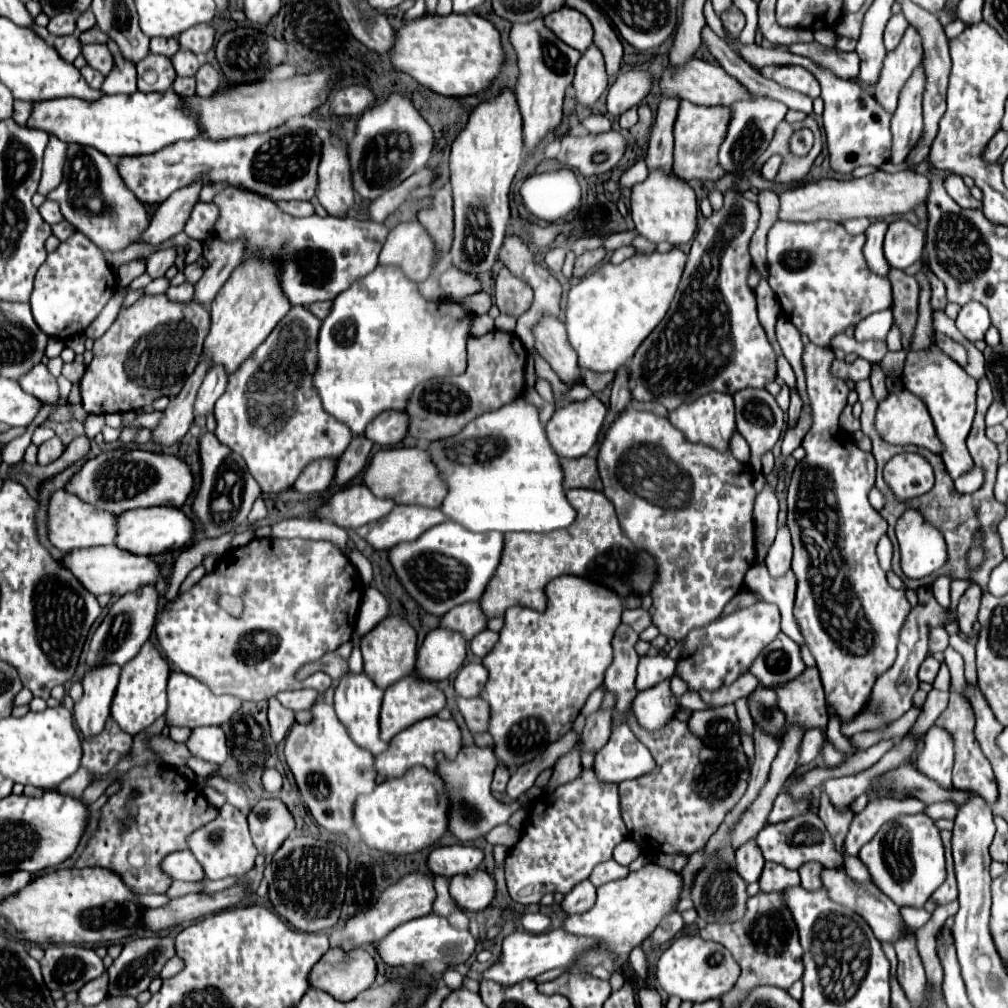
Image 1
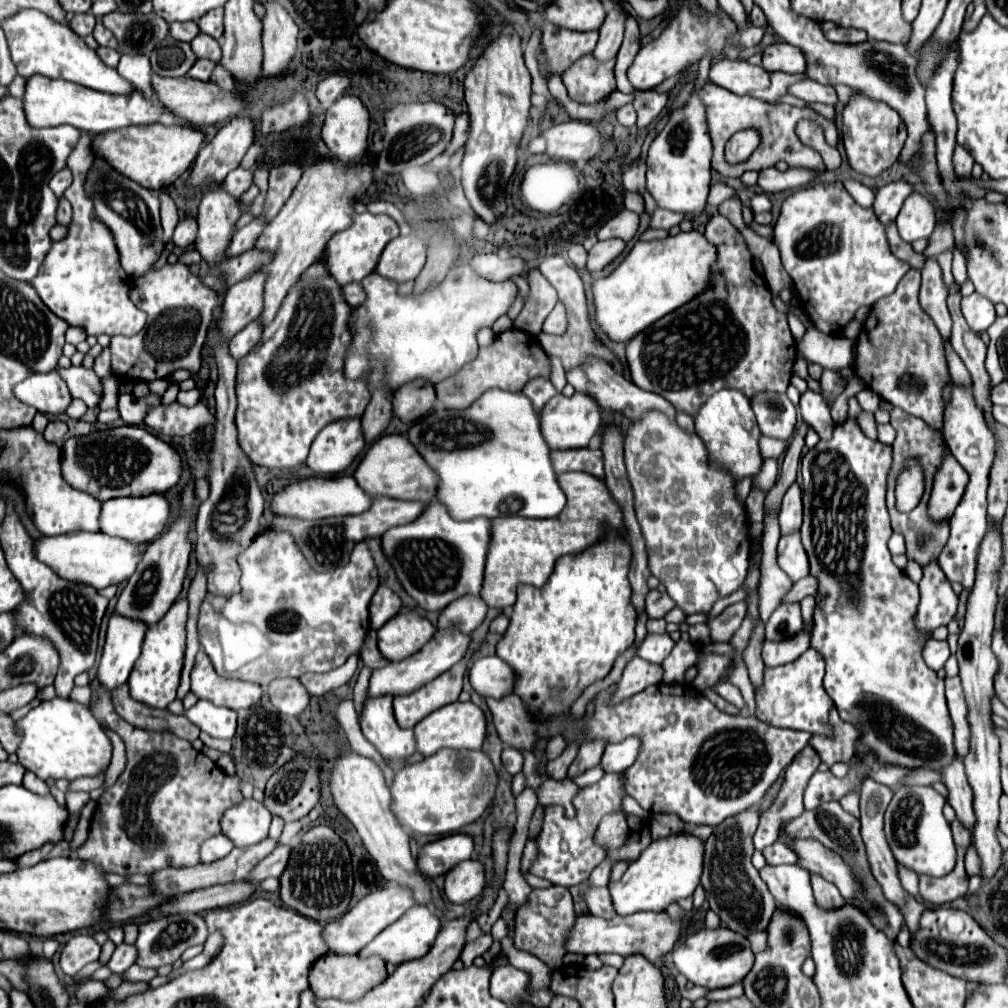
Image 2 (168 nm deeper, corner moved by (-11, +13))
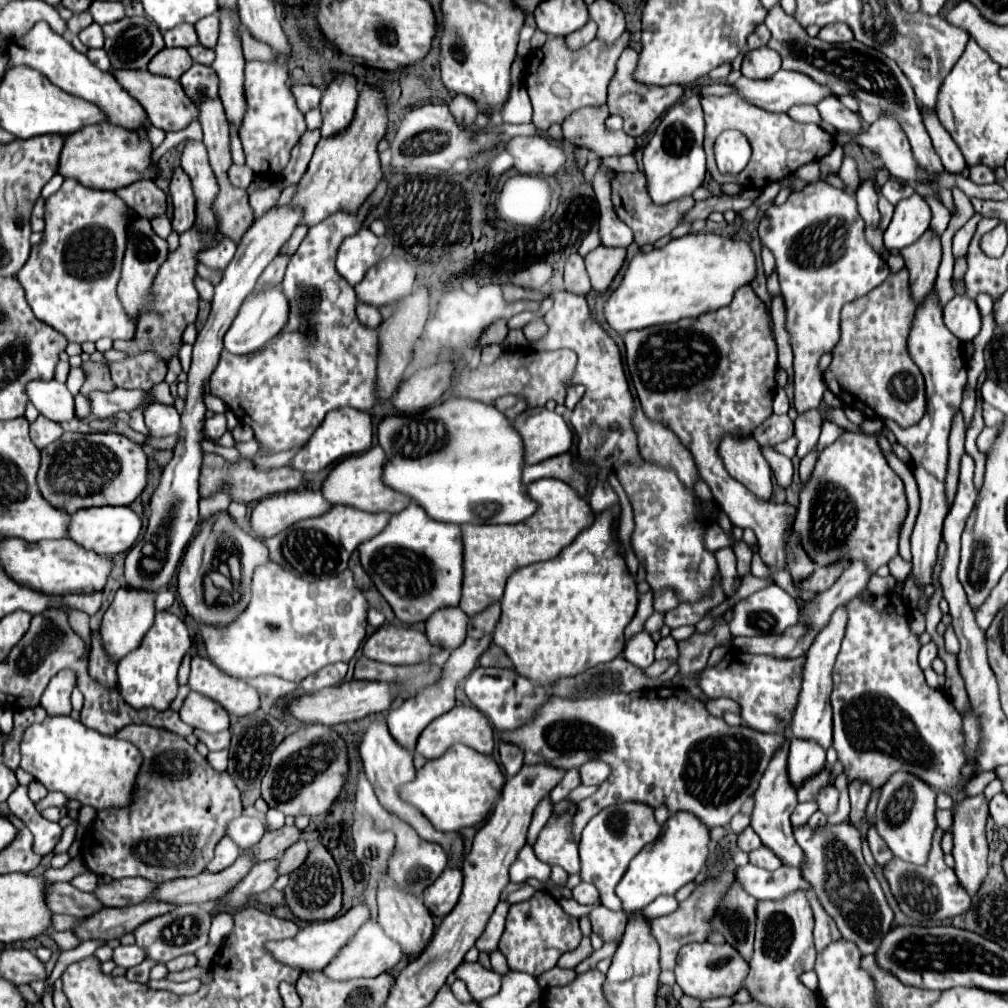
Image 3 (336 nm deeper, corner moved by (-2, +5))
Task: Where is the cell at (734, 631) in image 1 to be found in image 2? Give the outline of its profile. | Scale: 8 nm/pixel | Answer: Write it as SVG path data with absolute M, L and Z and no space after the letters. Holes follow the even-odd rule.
M805 576L805 580L799 580L797 584L793 584L791 592L783 598L785 602L799 602L805 596L811 596L817 592L817 580L813 580L813 576Z

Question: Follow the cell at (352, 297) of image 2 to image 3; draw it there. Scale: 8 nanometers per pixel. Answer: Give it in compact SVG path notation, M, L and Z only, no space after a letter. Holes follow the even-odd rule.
M358 302L356 314L358 314L358 320L360 320L362 324L366 324L366 326L370 326L370 328L374 328L374 330L380 326L382 316L380 316L378 308L374 308L374 306L364 304L364 302Z

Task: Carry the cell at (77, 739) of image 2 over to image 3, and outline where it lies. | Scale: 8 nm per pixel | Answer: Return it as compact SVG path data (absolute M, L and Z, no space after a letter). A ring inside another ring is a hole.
M46 716L44 722L28 726L20 740L20 754L20 768L30 772L46 790L58 790L70 800L78 800L82 806L90 804L96 810L128 804L140 768L140 752L134 744L102 736L72 716Z

